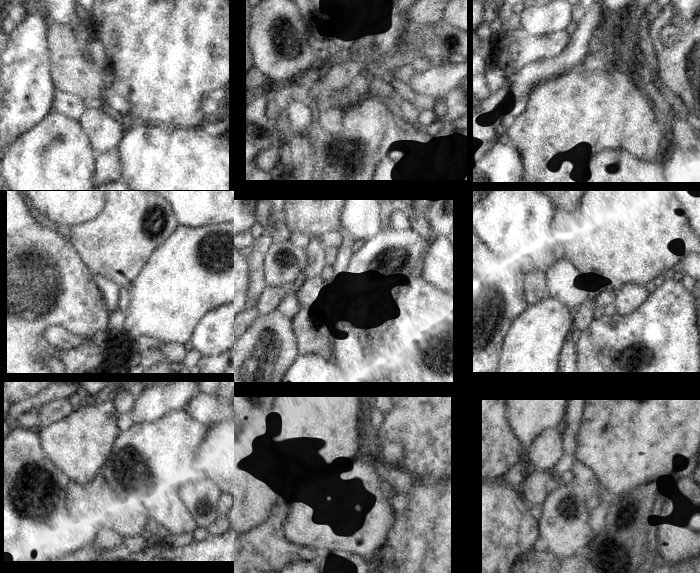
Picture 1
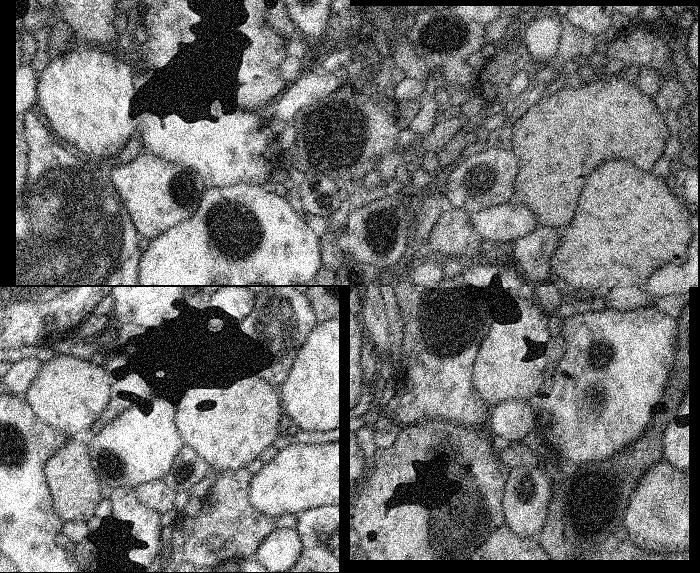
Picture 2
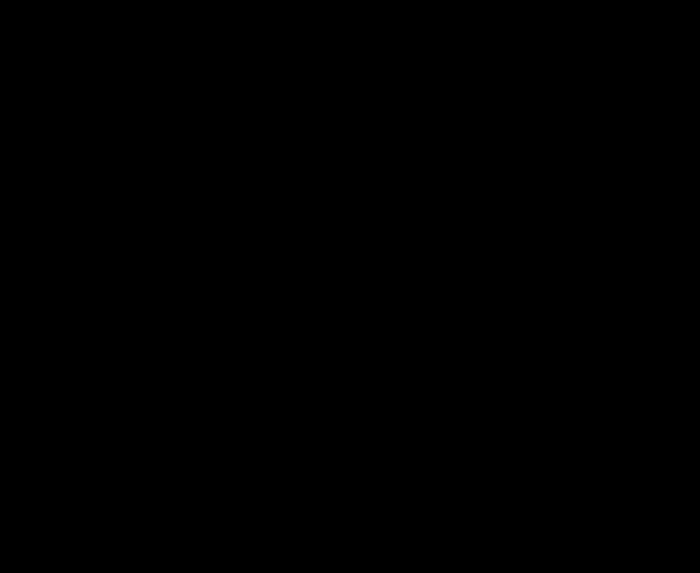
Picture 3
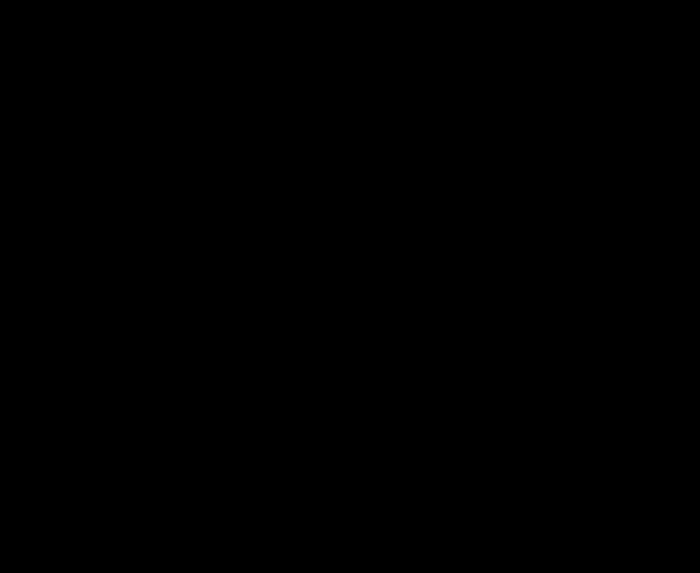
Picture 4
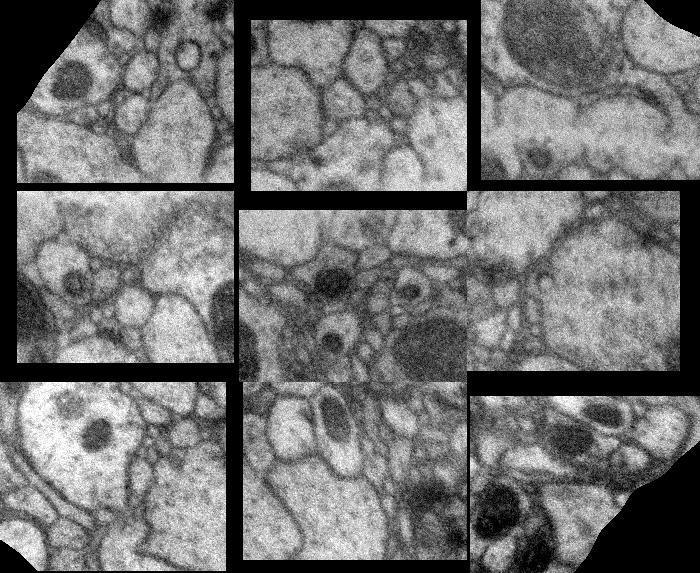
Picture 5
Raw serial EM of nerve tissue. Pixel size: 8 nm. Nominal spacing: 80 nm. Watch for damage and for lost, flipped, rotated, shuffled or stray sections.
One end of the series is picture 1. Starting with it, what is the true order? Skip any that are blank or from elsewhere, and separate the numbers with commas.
1, 5, 2

